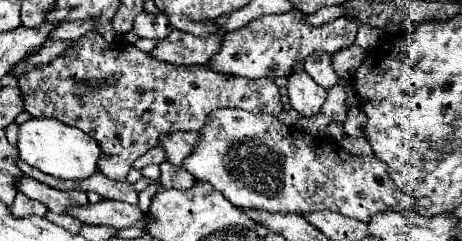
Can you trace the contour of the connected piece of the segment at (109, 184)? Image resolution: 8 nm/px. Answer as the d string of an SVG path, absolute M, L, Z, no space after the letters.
M17 159L17 167L21 169L23 175L45 183L53 189L61 189L61 191L71 191L71 189L79 189L79 191L95 191L99 193L103 199L111 199L111 201L125 201L131 205L137 205L137 191L129 181L115 181L115 179L107 179L101 173L93 173L87 179L81 181L61 181L57 177L49 177L45 173L41 173L39 169L33 169L31 165L25 165L25 161Z

